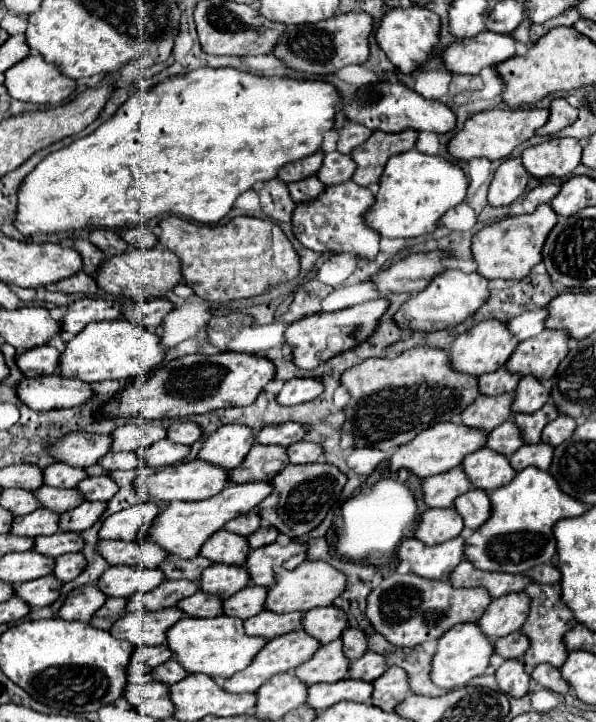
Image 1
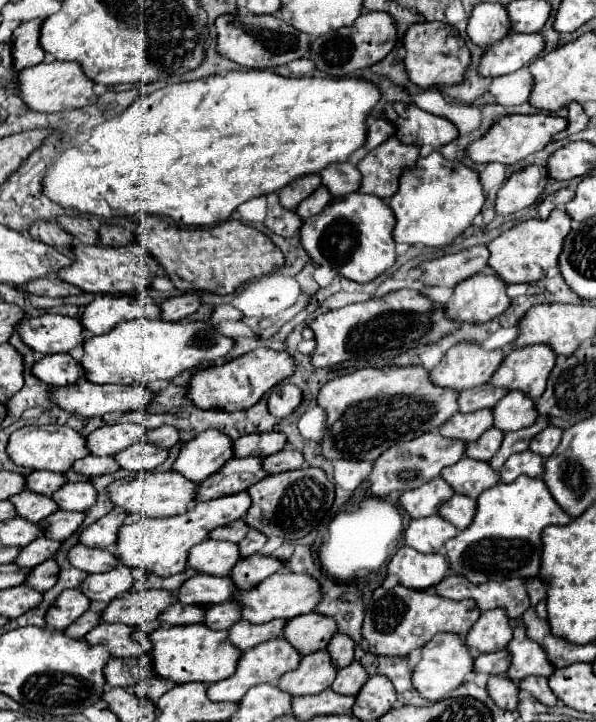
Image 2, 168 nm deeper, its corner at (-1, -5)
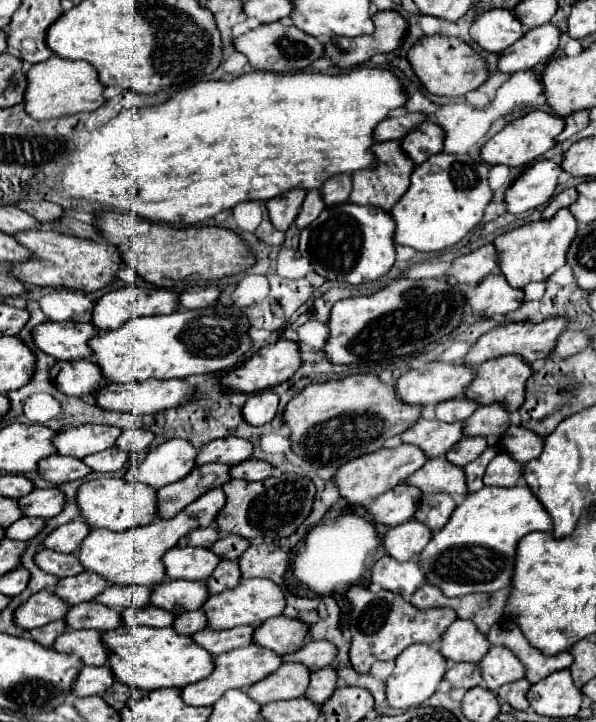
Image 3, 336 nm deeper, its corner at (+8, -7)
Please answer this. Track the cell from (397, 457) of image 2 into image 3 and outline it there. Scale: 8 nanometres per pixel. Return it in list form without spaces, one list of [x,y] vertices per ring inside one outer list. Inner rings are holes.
[[[400,443],[398,447],[392,449],[378,449],[374,453],[368,453],[364,457],[358,457],[356,461],[348,461],[346,465],[342,465],[336,473],[336,485],[338,491],[344,499],[348,499],[348,503],[352,505],[368,505],[368,499],[376,499],[382,493],[386,493],[388,489],[406,483],[408,477],[412,473],[416,473],[424,463],[428,461],[428,457],[422,453],[420,447],[416,445],[408,445],[408,443]]]

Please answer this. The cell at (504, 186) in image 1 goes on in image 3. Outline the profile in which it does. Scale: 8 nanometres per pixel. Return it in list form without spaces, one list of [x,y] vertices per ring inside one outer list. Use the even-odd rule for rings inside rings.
[[[536,161],[506,189],[506,197],[504,197],[506,211],[518,215],[548,203],[548,199],[556,189],[560,173],[562,169],[558,163]]]

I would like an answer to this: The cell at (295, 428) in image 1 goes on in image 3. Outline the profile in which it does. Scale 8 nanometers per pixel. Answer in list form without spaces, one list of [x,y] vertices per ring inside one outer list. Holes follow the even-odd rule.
[[[226,437],[216,439],[208,445],[204,445],[198,453],[198,465],[206,463],[226,463],[226,465],[238,465],[246,459],[250,459],[254,453],[254,447],[244,437]]]

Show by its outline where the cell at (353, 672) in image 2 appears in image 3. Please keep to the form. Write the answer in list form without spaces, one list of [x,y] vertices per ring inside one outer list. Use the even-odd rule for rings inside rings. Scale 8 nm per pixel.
[[[324,667],[324,669],[316,671],[316,673],[312,673],[306,695],[320,705],[320,703],[326,703],[332,697],[336,687],[338,687],[336,669],[334,667]]]

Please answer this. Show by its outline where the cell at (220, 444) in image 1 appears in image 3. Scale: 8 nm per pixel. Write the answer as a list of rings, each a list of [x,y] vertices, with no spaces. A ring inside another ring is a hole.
[[[168,439],[162,445],[150,449],[146,459],[130,453],[126,479],[152,485],[154,489],[176,483],[196,467],[198,451],[200,449],[186,439]]]

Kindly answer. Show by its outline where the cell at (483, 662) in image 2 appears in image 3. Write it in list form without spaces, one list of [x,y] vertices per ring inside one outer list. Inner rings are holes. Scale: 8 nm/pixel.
[[[454,663],[450,665],[444,679],[448,679],[454,687],[466,687],[466,689],[472,689],[484,683],[478,663]]]

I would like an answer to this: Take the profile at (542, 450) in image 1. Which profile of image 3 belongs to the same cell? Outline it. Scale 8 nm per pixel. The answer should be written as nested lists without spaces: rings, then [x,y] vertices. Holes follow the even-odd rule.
[[[498,453],[484,475],[484,485],[498,485],[498,487],[514,487],[522,481],[522,465],[512,461],[508,453]]]

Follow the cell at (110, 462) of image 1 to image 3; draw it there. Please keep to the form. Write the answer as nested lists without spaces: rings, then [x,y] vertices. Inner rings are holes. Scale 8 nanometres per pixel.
[[[62,455],[46,457],[46,461],[40,461],[38,471],[46,481],[50,481],[54,485],[76,481],[76,479],[82,479],[92,473],[92,469],[82,459],[62,457]]]

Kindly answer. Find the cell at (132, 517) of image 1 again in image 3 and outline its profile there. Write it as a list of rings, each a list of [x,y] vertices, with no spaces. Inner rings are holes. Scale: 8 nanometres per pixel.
[[[80,517],[76,521],[70,521],[68,525],[62,525],[60,529],[52,531],[44,539],[44,547],[60,551],[60,553],[76,553],[80,549],[80,541],[84,541],[90,531],[92,529],[88,527],[88,523]]]

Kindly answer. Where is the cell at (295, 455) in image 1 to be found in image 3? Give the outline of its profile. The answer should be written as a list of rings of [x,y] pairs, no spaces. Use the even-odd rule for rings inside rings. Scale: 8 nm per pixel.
[[[248,459],[238,463],[236,467],[230,469],[234,479],[248,479],[248,481],[260,481],[272,475],[272,463],[262,461],[262,459]]]

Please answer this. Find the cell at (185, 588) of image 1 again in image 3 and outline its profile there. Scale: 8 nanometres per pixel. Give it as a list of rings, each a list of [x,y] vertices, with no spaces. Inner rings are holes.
[[[88,601],[80,605],[72,605],[66,613],[66,619],[70,629],[98,629],[98,631],[110,631],[118,629],[122,625],[122,613],[114,611],[98,601]]]

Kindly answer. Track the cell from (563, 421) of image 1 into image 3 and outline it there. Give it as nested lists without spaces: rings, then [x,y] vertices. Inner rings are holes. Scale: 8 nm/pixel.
[[[512,425],[502,435],[500,445],[508,455],[512,455],[518,463],[524,465],[524,463],[540,457],[542,449],[544,449],[544,439],[536,433],[530,433],[522,425]]]

